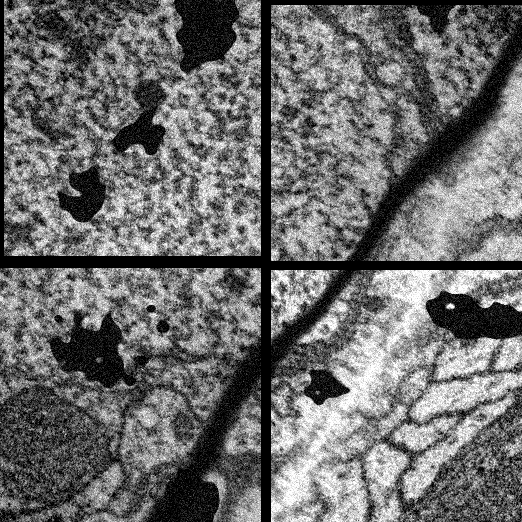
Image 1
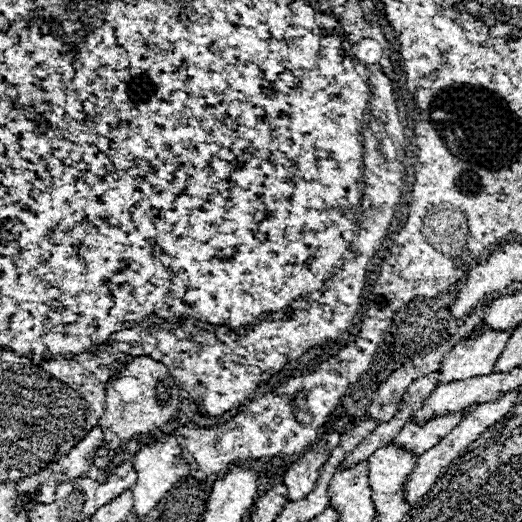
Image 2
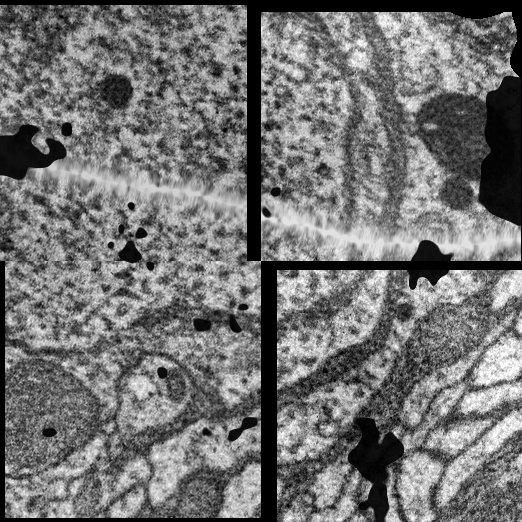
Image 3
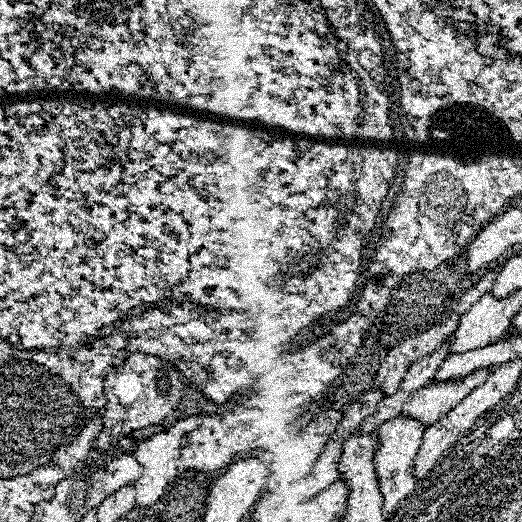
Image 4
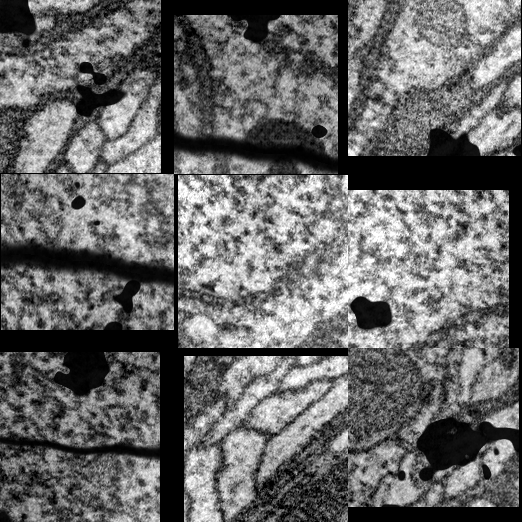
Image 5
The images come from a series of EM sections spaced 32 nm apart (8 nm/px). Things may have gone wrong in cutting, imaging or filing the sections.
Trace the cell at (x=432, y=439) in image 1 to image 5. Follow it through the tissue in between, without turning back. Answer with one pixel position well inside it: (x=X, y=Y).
(x=272, y=416)

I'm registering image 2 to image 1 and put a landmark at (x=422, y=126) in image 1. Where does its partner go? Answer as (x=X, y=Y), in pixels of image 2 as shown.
(x=393, y=100)

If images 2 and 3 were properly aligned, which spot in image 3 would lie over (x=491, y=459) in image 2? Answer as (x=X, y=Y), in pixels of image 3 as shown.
(x=516, y=469)

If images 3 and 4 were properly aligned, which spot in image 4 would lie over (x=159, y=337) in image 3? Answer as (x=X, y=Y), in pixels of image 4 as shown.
(x=147, y=336)

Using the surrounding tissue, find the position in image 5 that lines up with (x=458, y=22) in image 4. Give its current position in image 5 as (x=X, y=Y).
(x=274, y=35)

